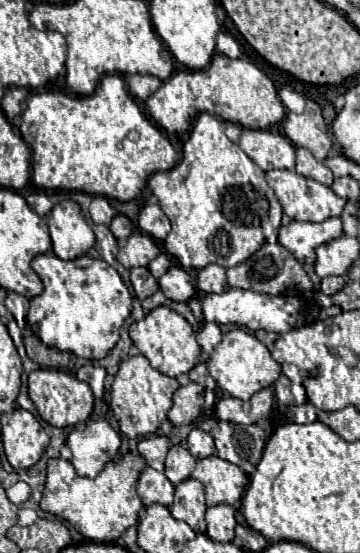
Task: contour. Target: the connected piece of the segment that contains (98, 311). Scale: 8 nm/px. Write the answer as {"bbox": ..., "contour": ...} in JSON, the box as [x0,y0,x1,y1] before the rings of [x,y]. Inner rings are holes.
{"bbox":[27,253,133,357],"contour":[[[43,253],[31,261],[31,267],[45,285],[43,293],[31,299],[27,313],[33,333],[47,347],[73,351],[77,357],[105,357],[117,343],[119,329],[133,309],[131,293],[121,275],[103,259],[93,259],[89,255],[63,261],[53,253]]]}

